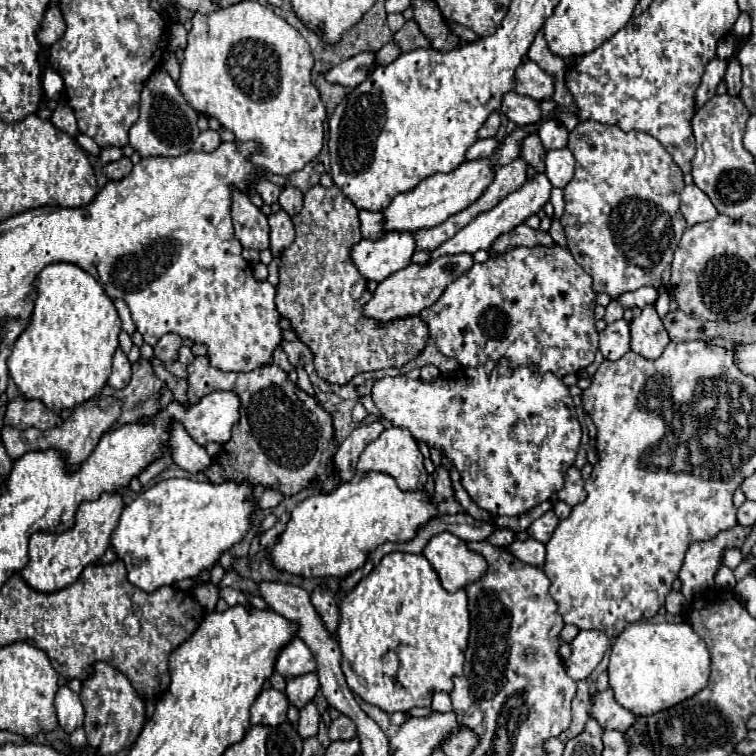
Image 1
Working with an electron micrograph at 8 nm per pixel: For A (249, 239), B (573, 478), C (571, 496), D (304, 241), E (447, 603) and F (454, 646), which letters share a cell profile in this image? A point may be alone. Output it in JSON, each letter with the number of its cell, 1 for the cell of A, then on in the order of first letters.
{"A":1,"B":2,"C":2,"D":3,"E":4,"F":4}

